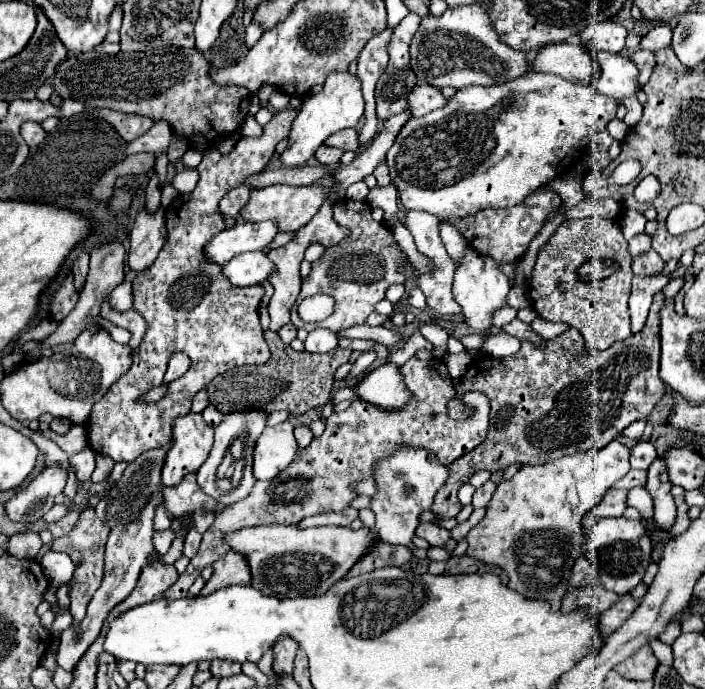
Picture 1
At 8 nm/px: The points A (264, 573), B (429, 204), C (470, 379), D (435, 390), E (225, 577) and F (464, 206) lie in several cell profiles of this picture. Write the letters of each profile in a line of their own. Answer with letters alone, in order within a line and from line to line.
A
B F
C
D
E

